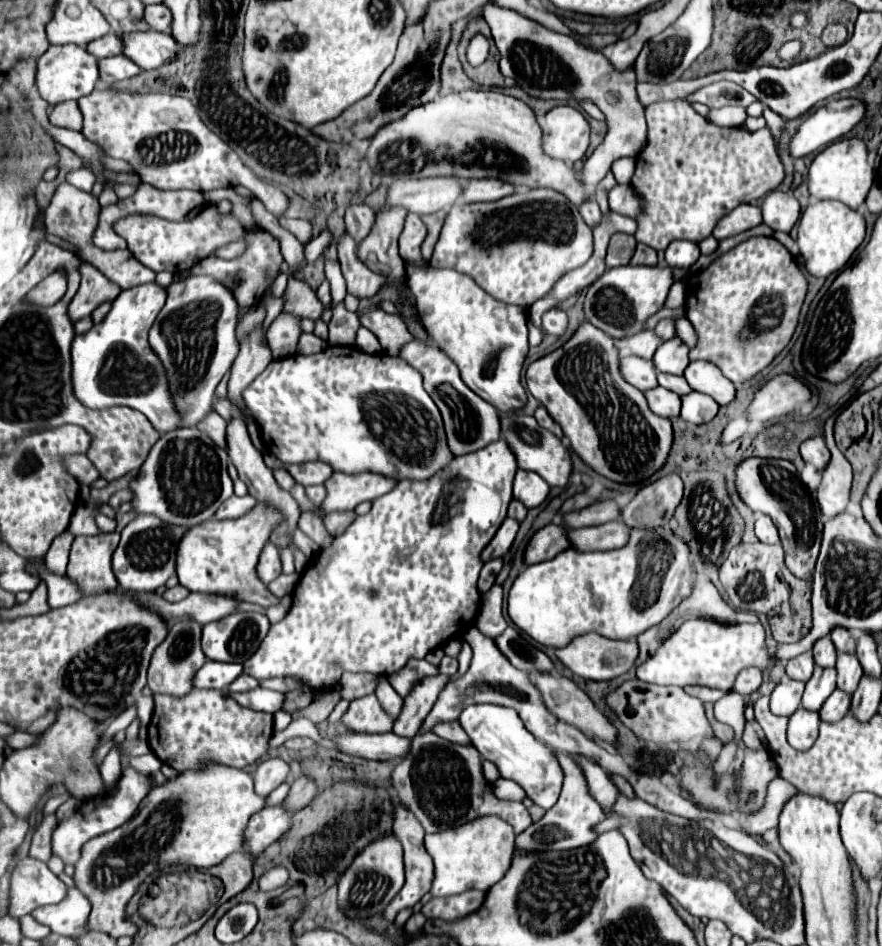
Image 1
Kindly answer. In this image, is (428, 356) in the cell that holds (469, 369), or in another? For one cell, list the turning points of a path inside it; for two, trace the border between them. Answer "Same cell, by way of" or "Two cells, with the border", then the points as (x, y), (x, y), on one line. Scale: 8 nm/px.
Two cells, with the border (431, 344), (445, 351), (446, 355), (458, 366), (462, 381), (476, 395), (479, 395), (484, 401), (488, 401), (488, 403), (497, 408), (499, 412)

